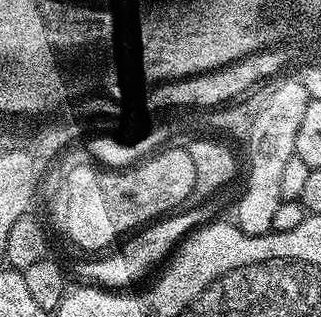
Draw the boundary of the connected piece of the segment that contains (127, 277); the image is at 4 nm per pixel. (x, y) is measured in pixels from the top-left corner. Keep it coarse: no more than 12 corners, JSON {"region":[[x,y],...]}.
{"region":[[211,197],[139,229],[78,274],[130,288],[161,267],[195,230],[219,217]]}

